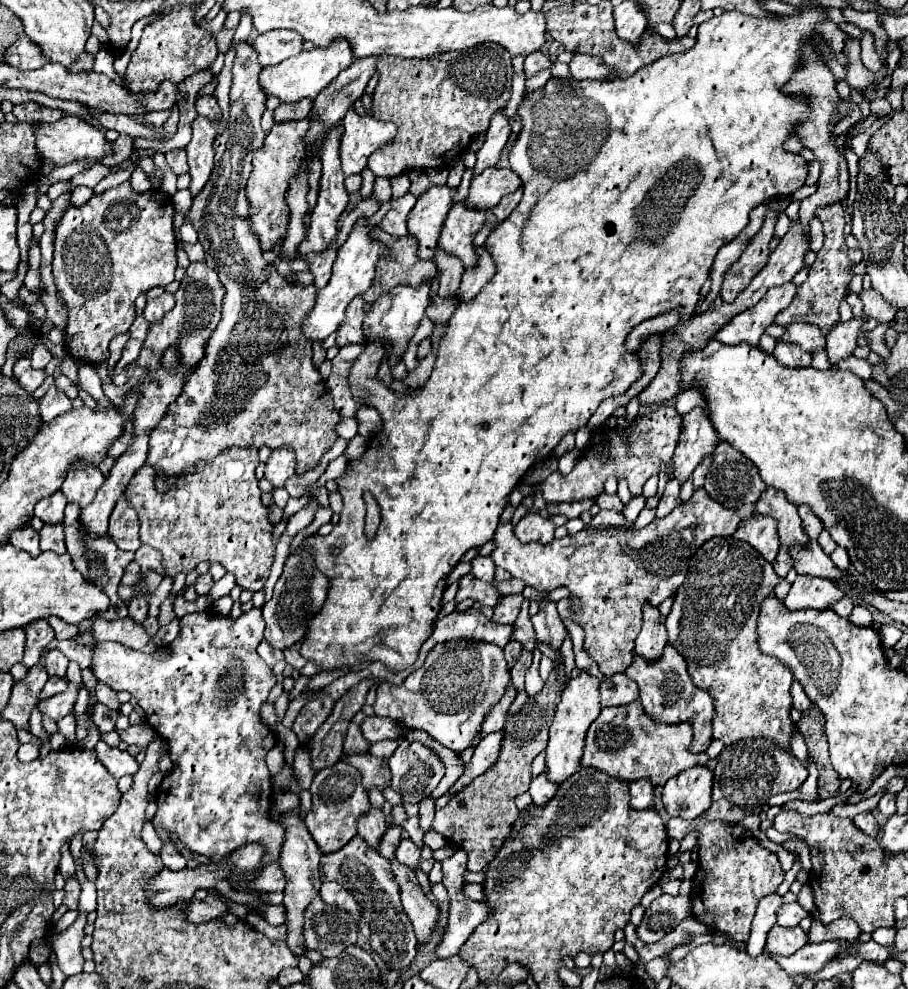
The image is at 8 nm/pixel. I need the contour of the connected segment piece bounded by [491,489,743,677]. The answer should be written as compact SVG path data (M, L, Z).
M695 489L691 499L687 503L681 503L671 515L663 519L651 521L643 529L617 529L617 527L587 527L579 531L577 535L567 535L563 539L555 539L549 545L541 543L519 543L511 523L499 525L495 541L495 551L491 559L497 563L497 567L503 567L513 577L523 579L529 587L537 589L541 595L547 595L559 587L567 587L571 591L569 605L573 611L573 621L579 623L585 631L585 643L583 649L595 659L599 665L599 671L605 677L611 677L615 673L623 673L631 661L633 661L633 641L637 637L637 631L641 629L641 609L645 603L651 607L659 605L667 597L675 595L677 587L685 581L689 559L695 555L695 551L713 537L731 537L737 527L741 525L741 517L735 509L727 509L721 503L713 501L705 489Z

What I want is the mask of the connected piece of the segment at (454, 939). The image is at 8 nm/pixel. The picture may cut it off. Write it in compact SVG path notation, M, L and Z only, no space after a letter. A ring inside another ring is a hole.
M457 887L457 891L449 891L449 897L449 925L443 935L443 943L437 947L437 957L457 955L473 929L481 925L491 913L491 907L487 903L471 901L469 897L465 897L463 887Z

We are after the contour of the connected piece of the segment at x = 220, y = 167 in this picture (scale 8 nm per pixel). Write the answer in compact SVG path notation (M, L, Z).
M237 43L235 51L237 51L237 57L235 57L235 63L233 63L233 69L231 69L231 73L233 73L233 85L231 85L231 121L229 121L229 127L225 129L225 133L223 133L219 139L215 139L215 169L213 169L213 175L211 175L209 183L203 187L201 195L193 197L193 207L191 207L191 211L189 211L187 215L181 215L181 213L175 215L175 221L177 221L175 225L181 225L183 219L187 219L189 223L193 223L193 227L195 227L197 233L199 233L199 243L201 243L203 249L205 249L205 263L207 263L211 269L217 269L219 281L225 285L227 293L225 293L225 299L223 299L223 319L221 319L221 323L217 325L217 329L213 331L213 335L211 335L211 339L209 339L209 343L207 343L207 353L205 353L205 357L201 359L201 363L195 367L195 371L191 373L189 381L185 383L185 391L183 391L181 399L177 399L177 403L173 403L173 407L169 409L169 415L165 415L165 419L161 419L159 427L153 431L153 435L151 435L151 439L149 439L149 447L151 447L151 449L149 449L149 455L147 455L147 463L149 463L157 473L163 473L165 477L189 473L189 471L193 471L193 467L195 467L195 463L197 463L199 459L209 461L209 459L213 459L215 455L219 455L225 447L233 447L233 445L235 445L235 447L263 447L263 445L267 445L269 449L277 449L277 447L281 447L281 445L291 445L291 447L295 449L295 455L297 456L297 475L301 475L301 473L309 471L311 467L315 467L315 465L319 463L319 459L323 457L323 453L333 445L333 441L337 439L335 427L337 427L337 423L339 423L339 419L341 419L341 415L333 409L331 395L329 395L329 391L325 389L325 383L323 383L319 371L317 371L317 369L313 367L313 363L311 363L311 355L313 355L311 345L309 345L307 339L301 335L301 319L305 319L305 315L309 315L309 311L313 309L317 289L315 289L313 285L299 285L299 283L297 283L297 285L291 285L291 283L287 283L285 277L281 277L273 265L265 263L265 259L263 259L263 255L261 255L259 239L249 231L249 201L245 199L245 181L241 183L243 177L239 177L239 175L249 175L249 173L251 173L251 155L253 155L255 149L259 149L259 147L263 145L263 139L265 139L265 137L263 137L265 131L261 129L261 123L259 123L263 111L265 111L265 93L261 91L261 85L259 85L259 73L261 73L263 67L261 67L261 63L257 61L257 53L255 53L255 49L253 49L249 43Z

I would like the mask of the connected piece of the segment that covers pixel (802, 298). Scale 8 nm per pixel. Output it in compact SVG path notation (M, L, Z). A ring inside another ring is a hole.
M833 203L833 205L827 205L823 209L817 209L815 217L823 223L825 243L817 251L815 263L809 267L807 281L799 287L799 291L795 293L791 305L775 317L775 323L791 325L795 321L805 321L805 323L817 325L823 335L829 335L829 331L839 323L839 303L841 303L843 293L845 293L845 289L851 281L851 273L849 273L851 261L847 259L847 245L843 241L845 239L845 235L843 235L845 211L843 211L841 203Z

